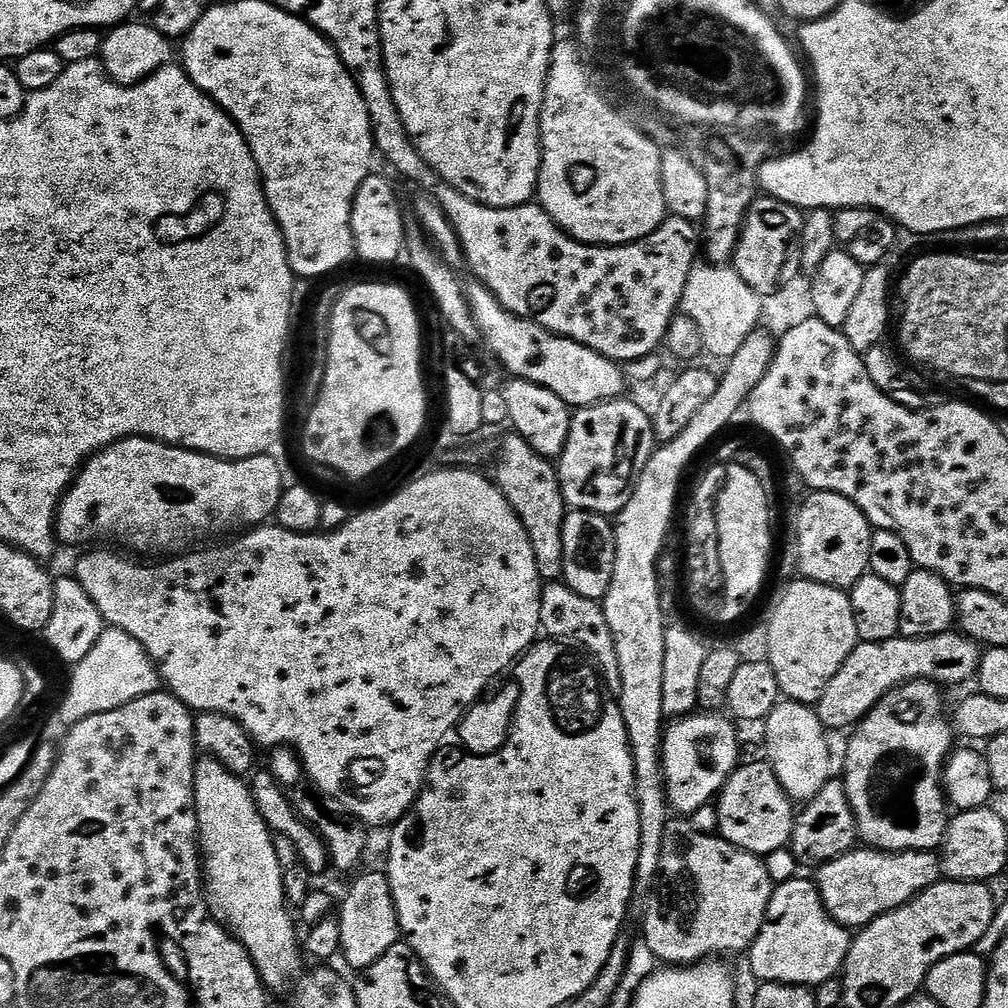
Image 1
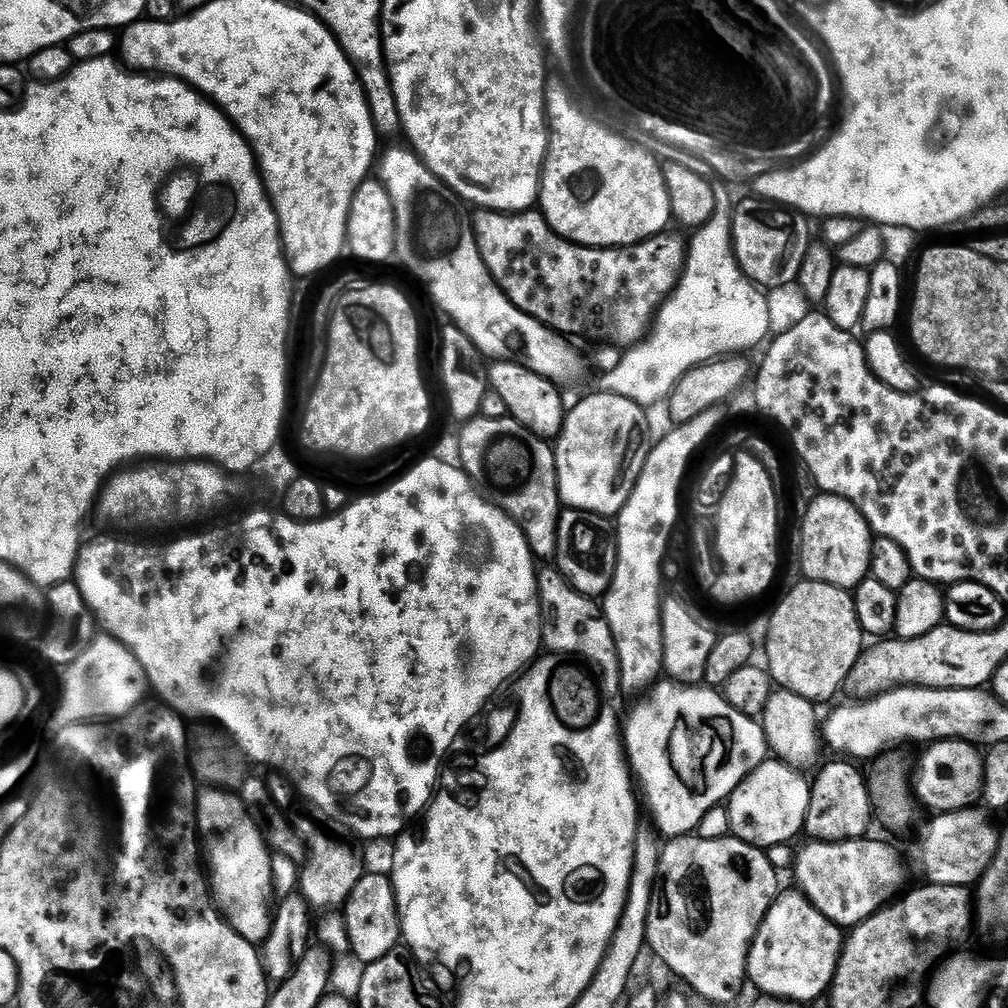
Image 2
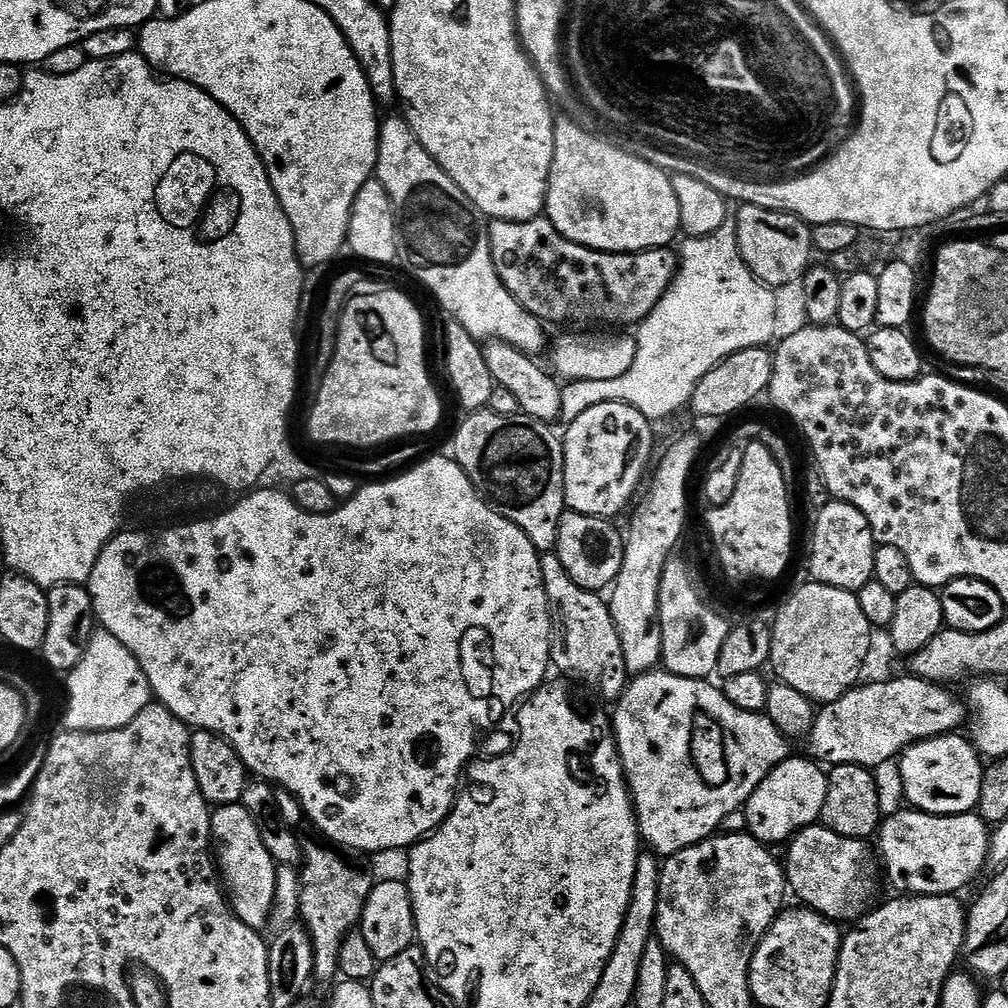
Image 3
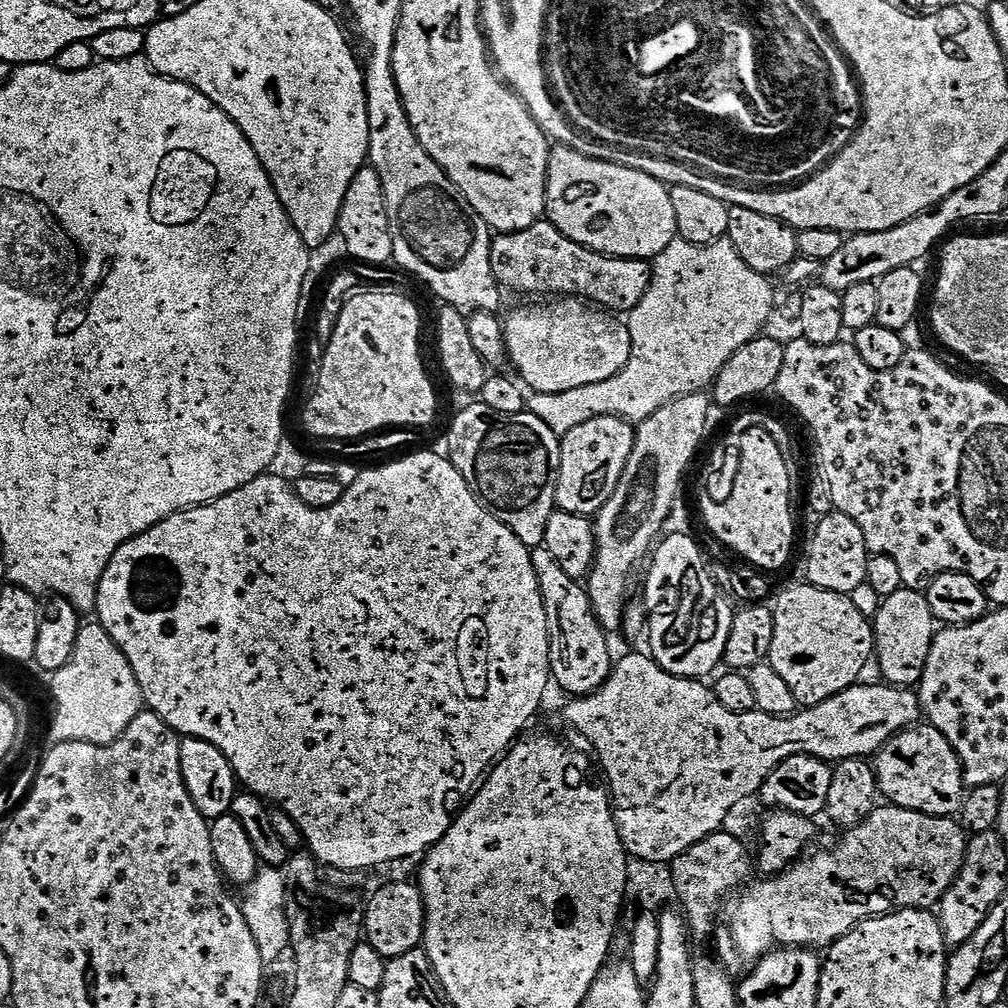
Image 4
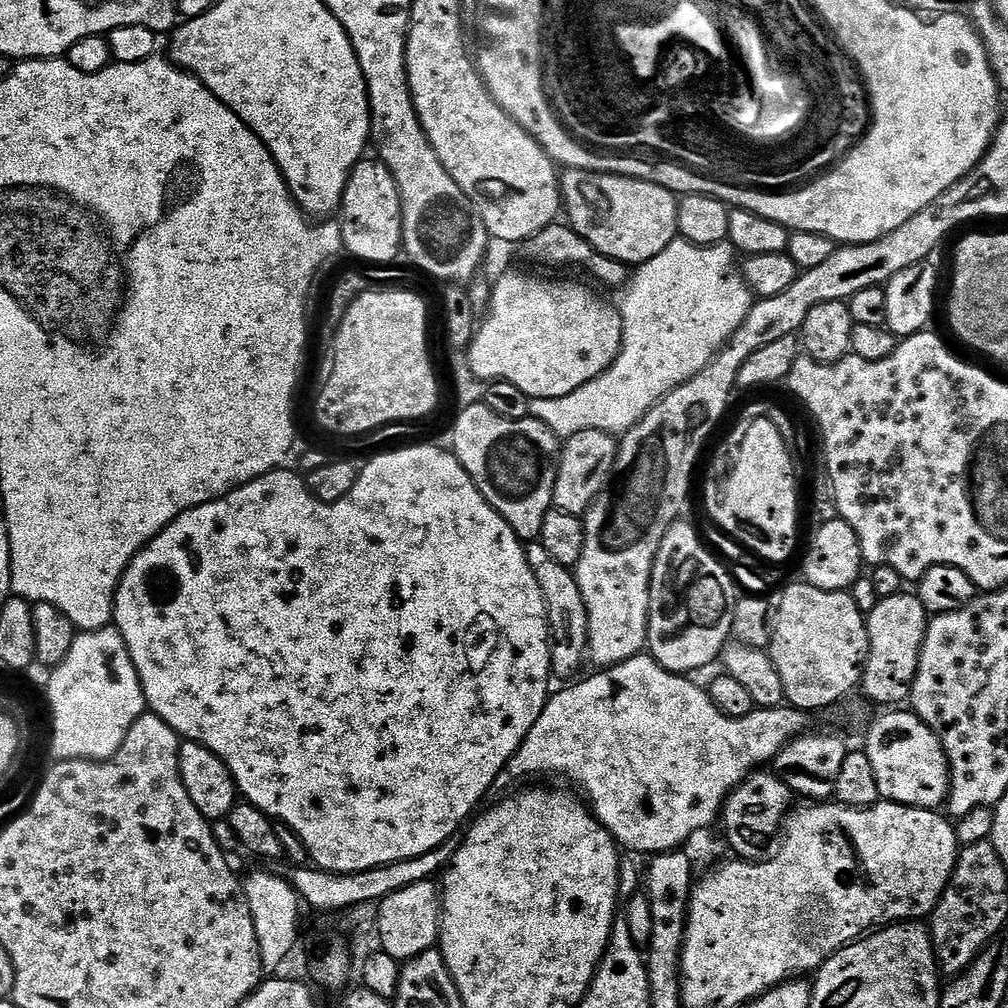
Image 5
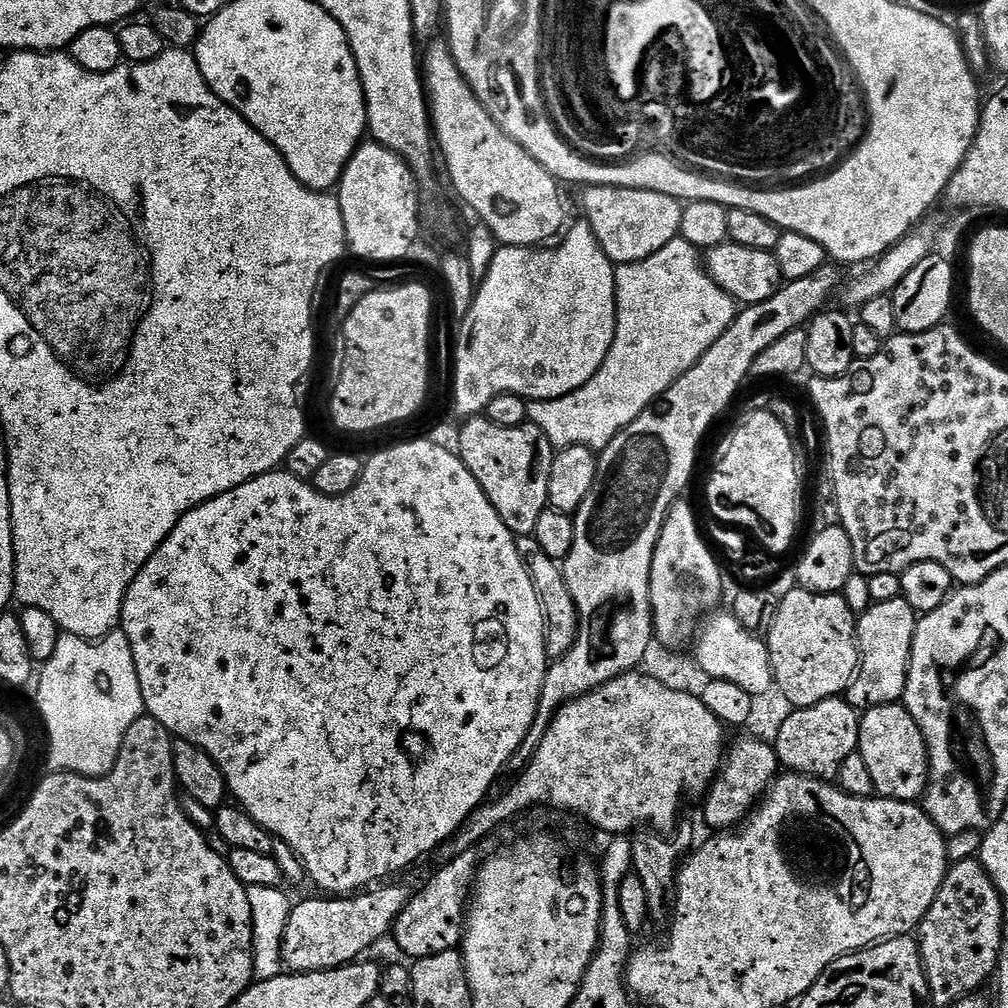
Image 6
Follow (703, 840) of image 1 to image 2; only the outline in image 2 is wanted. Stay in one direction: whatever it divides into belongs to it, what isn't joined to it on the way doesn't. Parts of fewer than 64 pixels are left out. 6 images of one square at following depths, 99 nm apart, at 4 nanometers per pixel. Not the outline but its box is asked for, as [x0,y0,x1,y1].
[647,834,782,1004]

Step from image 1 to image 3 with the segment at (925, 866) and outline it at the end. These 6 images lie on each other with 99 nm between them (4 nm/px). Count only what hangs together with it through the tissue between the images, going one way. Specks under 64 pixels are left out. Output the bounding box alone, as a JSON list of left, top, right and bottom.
[786,822,872,922]

